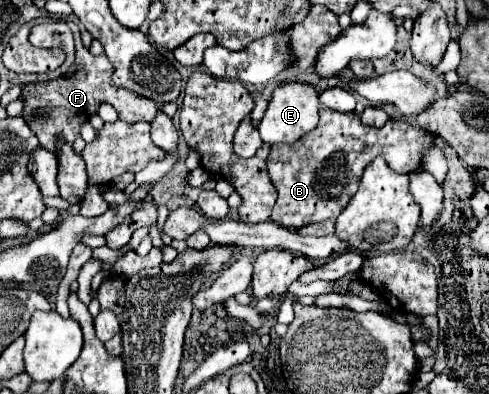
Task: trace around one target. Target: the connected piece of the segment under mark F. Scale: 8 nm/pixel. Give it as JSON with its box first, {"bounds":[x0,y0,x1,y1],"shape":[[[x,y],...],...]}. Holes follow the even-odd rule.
{"bounds":[22,21,158,155],"shape":[[[70,21],[71,31],[74,35],[76,59],[72,65],[72,71],[66,73],[64,77],[52,79],[52,81],[36,81],[36,83],[26,83],[22,87],[22,117],[28,123],[28,127],[36,133],[40,145],[44,149],[48,149],[50,153],[58,155],[58,143],[60,139],[64,139],[66,143],[74,145],[74,139],[80,135],[80,127],[84,123],[88,123],[88,119],[92,115],[98,113],[98,107],[102,103],[112,105],[118,111],[118,117],[124,121],[148,121],[152,123],[156,113],[158,113],[158,103],[144,99],[144,97],[136,97],[136,93],[128,93],[116,85],[112,85],[110,75],[112,75],[112,65],[110,61],[102,55],[94,57],[90,55],[90,67],[88,67],[88,49],[82,45],[79,27]],[[76,35],[78,41],[76,41]]]}

